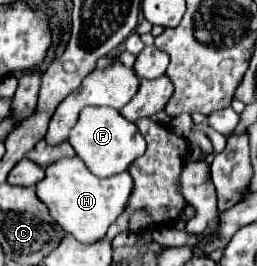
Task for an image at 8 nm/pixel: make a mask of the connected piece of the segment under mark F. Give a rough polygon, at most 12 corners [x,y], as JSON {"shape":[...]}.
{"shape":[[82,109],[66,141],[96,177],[126,171],[146,151],[132,121]]}

